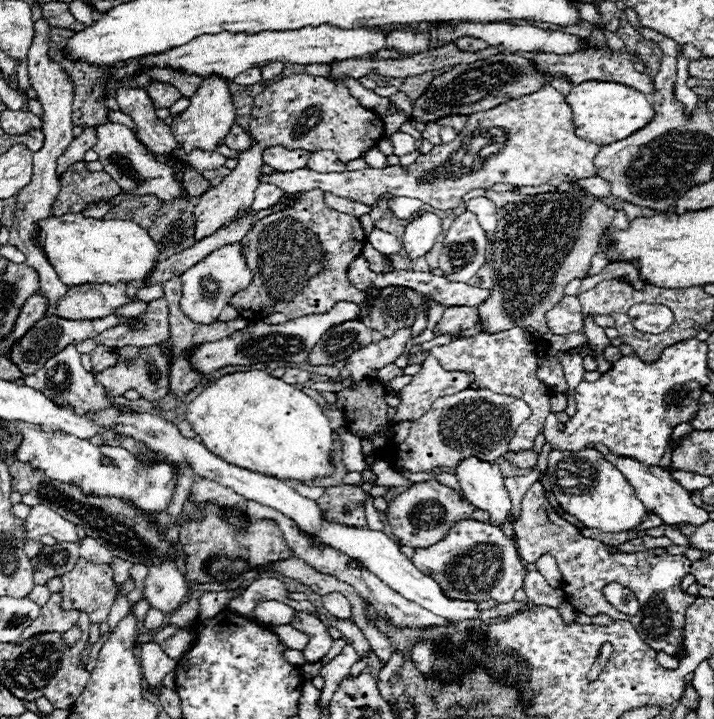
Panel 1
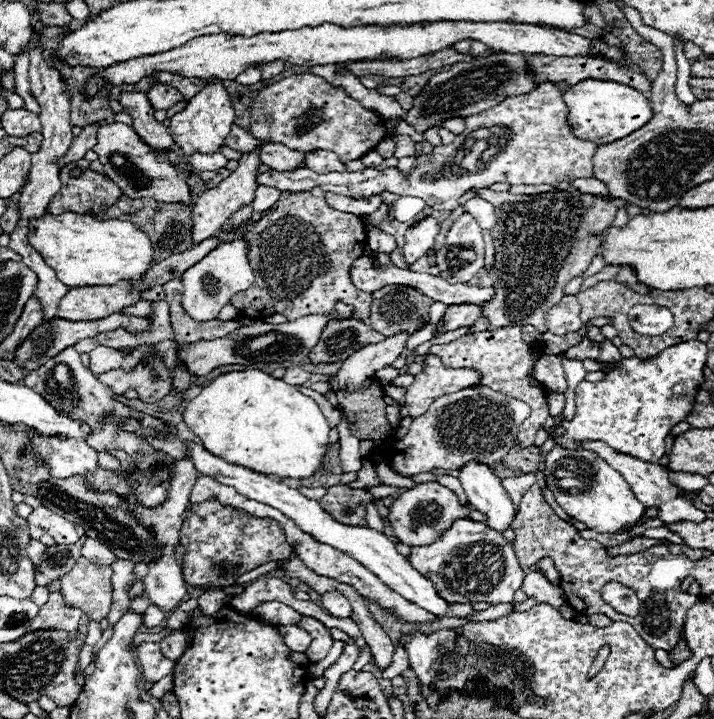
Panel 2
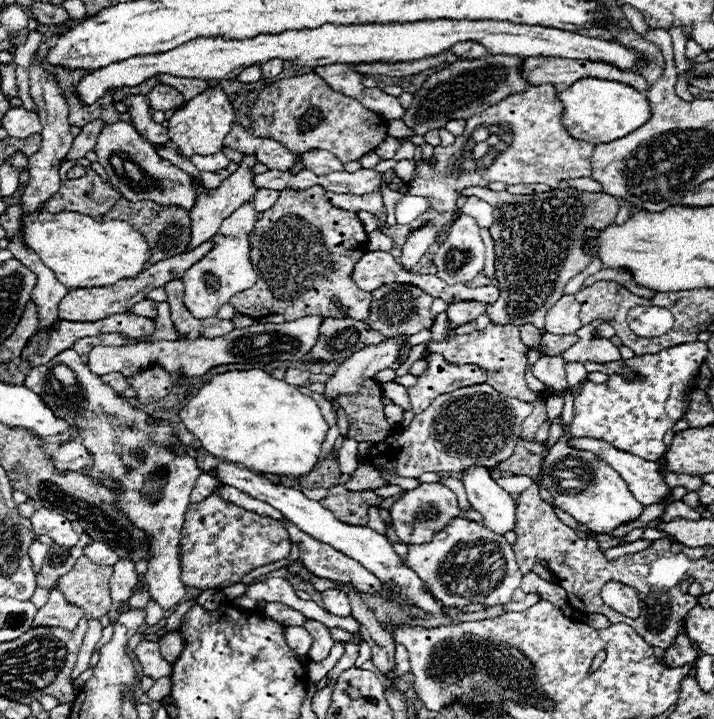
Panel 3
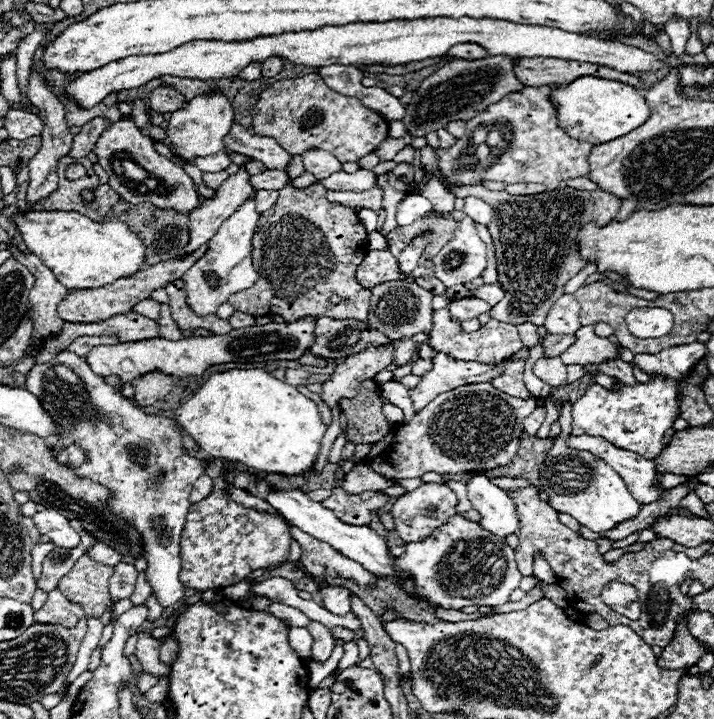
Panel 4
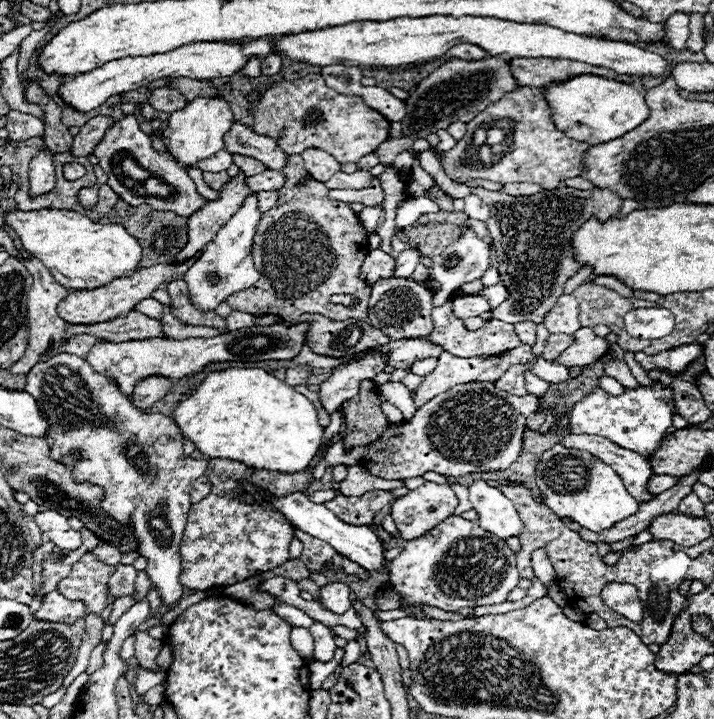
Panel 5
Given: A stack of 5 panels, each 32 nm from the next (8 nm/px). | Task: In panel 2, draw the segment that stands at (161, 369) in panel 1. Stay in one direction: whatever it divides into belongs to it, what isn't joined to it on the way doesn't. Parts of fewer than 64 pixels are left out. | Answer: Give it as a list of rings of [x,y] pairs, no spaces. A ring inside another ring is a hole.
[[[150,358],[146,364],[138,364],[130,374],[124,374],[122,370],[104,372],[98,380],[110,386],[118,396],[122,396],[128,388],[134,388],[138,398],[146,404],[158,402],[172,390],[172,372],[160,358]]]

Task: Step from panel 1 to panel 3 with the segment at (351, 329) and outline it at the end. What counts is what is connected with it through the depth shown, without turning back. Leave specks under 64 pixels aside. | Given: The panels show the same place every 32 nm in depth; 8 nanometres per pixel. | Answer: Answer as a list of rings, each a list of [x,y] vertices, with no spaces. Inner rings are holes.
[[[324,318],[310,356],[314,360],[324,362],[342,362],[360,348],[366,348],[368,344],[380,344],[384,340],[386,336],[372,330],[366,322],[352,318],[348,320]]]

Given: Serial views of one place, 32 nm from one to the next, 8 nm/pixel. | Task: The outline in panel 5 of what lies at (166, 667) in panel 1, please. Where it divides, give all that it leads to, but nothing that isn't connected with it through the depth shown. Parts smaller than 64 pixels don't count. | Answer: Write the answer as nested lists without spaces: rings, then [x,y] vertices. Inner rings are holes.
[[[140,630],[134,632],[134,638],[136,638],[136,658],[138,658],[138,662],[148,670],[158,672],[160,668],[154,664],[154,660],[158,656],[160,648],[162,648],[162,642],[150,638],[146,632],[140,632]]]

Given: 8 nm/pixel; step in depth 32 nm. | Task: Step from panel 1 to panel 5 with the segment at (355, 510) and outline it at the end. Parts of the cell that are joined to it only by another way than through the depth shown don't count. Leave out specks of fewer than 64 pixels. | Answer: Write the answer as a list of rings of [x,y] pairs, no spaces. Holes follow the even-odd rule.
[[[372,490],[372,492],[366,492],[362,498],[342,496],[338,492],[338,496],[332,502],[326,502],[324,506],[336,512],[340,520],[348,520],[348,524],[370,524],[376,512],[380,512],[394,498],[396,496],[388,490]]]

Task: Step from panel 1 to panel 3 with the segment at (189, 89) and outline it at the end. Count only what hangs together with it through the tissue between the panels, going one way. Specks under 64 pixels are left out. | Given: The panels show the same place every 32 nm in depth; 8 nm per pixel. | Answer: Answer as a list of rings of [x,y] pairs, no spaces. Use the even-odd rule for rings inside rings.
[[[168,74],[158,76],[158,80],[162,84],[168,84],[172,88],[176,88],[186,100],[202,94],[210,86],[210,82],[206,82],[206,80],[198,80],[198,78],[178,78],[178,76],[168,76]]]

